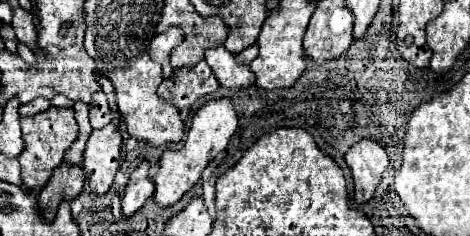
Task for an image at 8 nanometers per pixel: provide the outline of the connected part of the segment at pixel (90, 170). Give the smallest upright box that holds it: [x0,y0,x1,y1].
[82,125,122,195]

